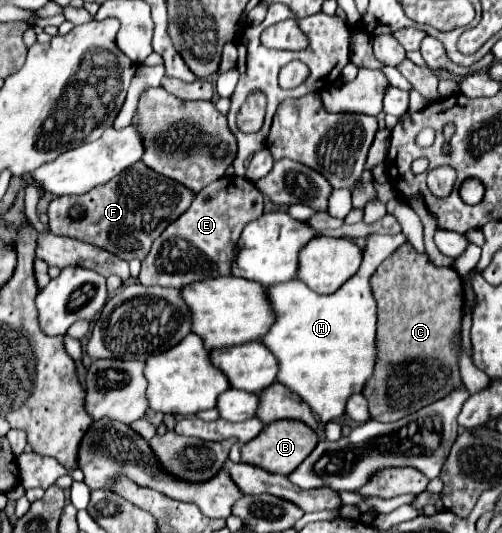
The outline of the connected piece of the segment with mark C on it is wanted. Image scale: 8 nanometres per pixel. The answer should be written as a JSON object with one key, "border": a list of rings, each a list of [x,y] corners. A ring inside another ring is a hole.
{"border":[[[410,243],[400,245],[370,277],[372,295],[376,295],[378,305],[378,331],[376,331],[376,367],[368,385],[364,385],[362,395],[368,401],[370,417],[382,423],[398,421],[422,407],[446,397],[456,389],[460,379],[458,355],[452,347],[454,335],[460,331],[462,321],[462,301],[464,287],[460,275],[452,267],[434,267],[428,255],[420,255]]]}

